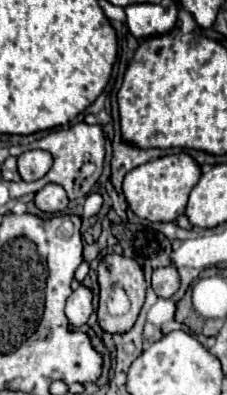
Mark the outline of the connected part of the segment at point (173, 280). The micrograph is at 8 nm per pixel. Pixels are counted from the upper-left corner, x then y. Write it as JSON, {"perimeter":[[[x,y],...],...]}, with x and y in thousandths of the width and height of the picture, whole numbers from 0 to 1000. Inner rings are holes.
{"perimeter":[[[767,673],[696,678],[670,694],[670,729],[705,754],[758,754],[793,729],[793,699]]]}

